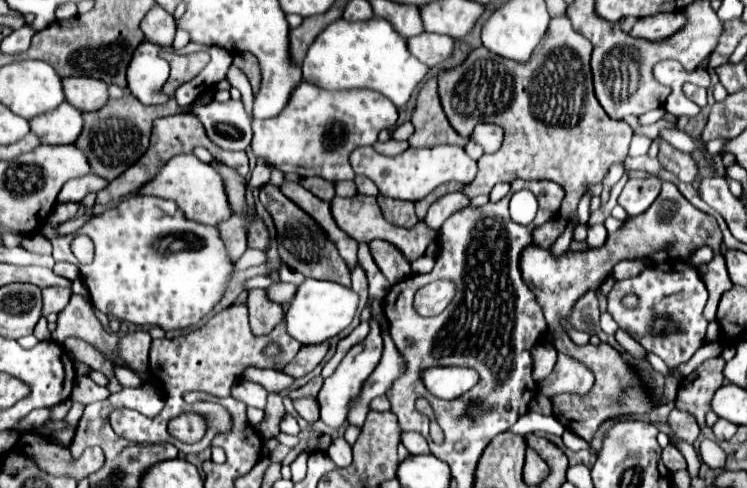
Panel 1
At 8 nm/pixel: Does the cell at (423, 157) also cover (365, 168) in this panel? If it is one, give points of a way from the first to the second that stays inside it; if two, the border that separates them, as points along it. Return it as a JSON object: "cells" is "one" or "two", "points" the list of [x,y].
{"cells":"one","points":[[395,168]]}

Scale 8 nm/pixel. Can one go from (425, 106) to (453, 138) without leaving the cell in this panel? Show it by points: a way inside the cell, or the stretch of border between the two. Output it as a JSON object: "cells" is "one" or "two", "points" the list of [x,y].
{"cells":"one","points":[[437,122]]}

